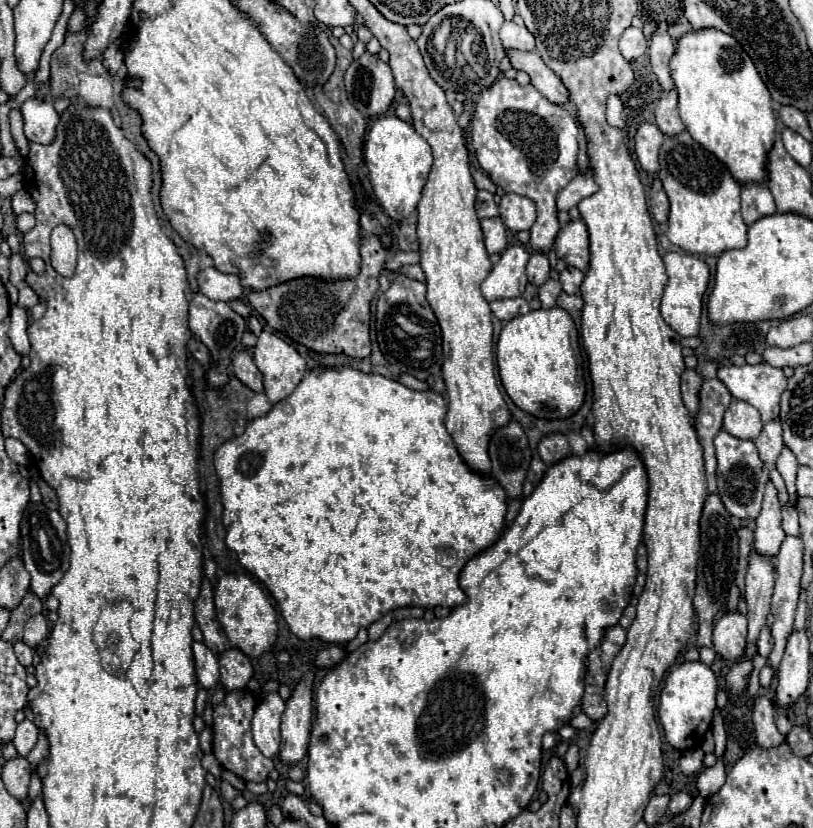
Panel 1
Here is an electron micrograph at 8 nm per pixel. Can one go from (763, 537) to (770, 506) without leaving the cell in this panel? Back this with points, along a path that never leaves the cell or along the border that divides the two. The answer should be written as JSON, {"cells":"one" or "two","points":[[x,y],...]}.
{"cells":"one","points":[[772,523]]}

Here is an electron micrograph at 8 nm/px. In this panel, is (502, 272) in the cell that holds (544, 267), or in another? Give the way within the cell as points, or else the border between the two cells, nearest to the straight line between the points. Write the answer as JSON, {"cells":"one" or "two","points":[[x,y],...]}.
{"cells":"two","points":[[529,283],[526,274],[526,264],[528,263],[528,260],[531,256],[530,250]]}

